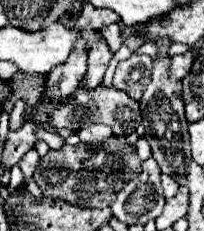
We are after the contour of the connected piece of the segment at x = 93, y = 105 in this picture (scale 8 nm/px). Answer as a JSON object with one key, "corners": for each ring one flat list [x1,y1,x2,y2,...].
{"corners":[[101,82,97,88,85,90,85,86,79,84,79,88,67,98,67,102,61,102,59,106,53,108,49,122,57,130,61,130,61,128,81,130,83,124,97,124,99,122,99,124,111,126,115,136,129,136,141,124,141,110,139,110,139,102,135,102,133,98,129,98,123,90,117,90,115,86,105,86]]}

